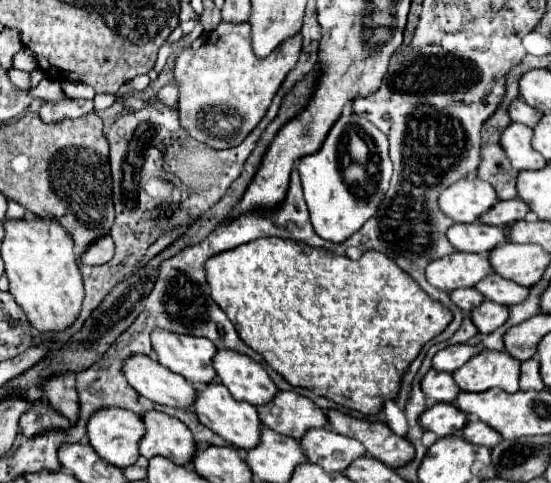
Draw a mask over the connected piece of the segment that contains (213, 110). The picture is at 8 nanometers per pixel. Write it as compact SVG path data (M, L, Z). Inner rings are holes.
M222 22L208 34L206 44L198 50L186 48L176 58L174 82L178 84L180 124L194 140L216 150L238 146L254 126L266 116L272 98L288 72L296 66L302 48L302 36L288 38L270 54L270 58L254 58L250 46L250 26Z

